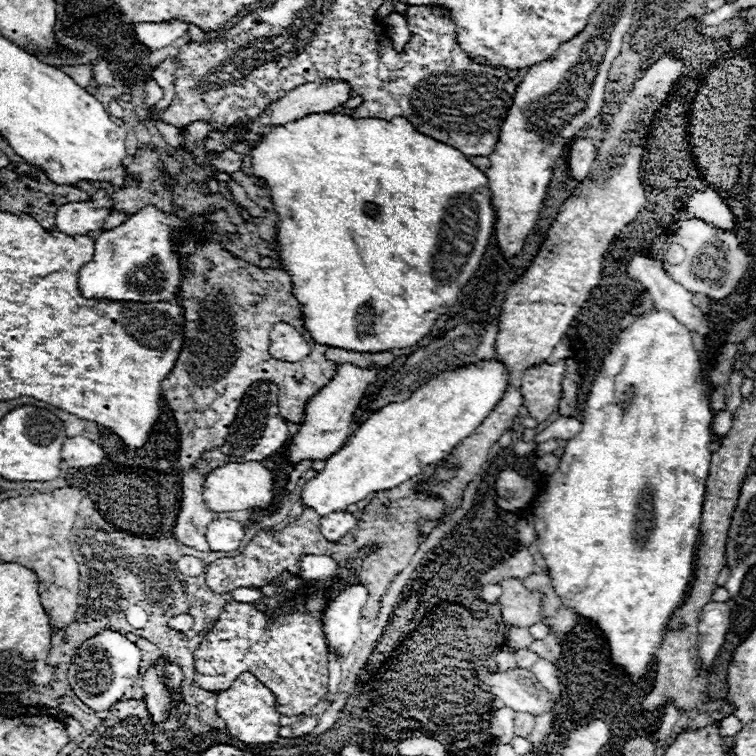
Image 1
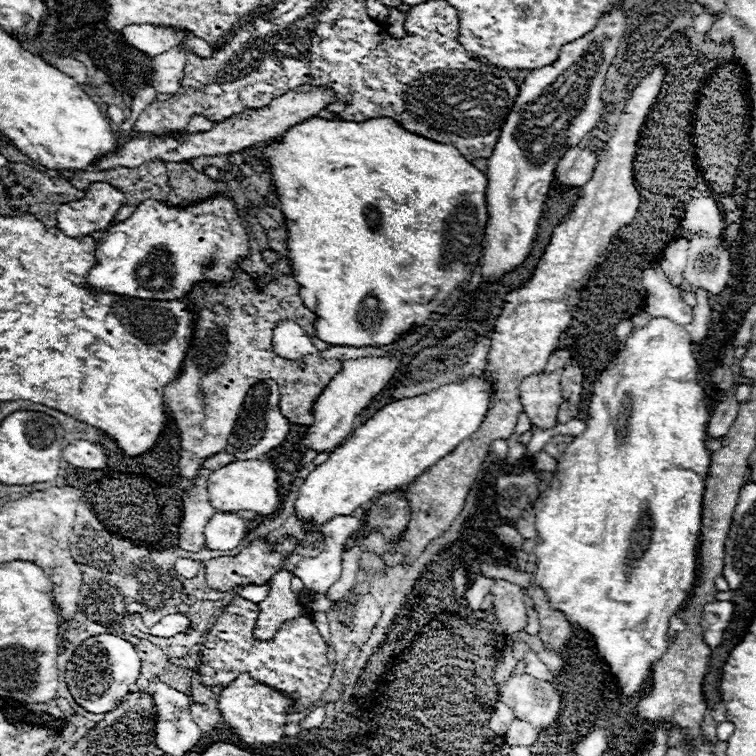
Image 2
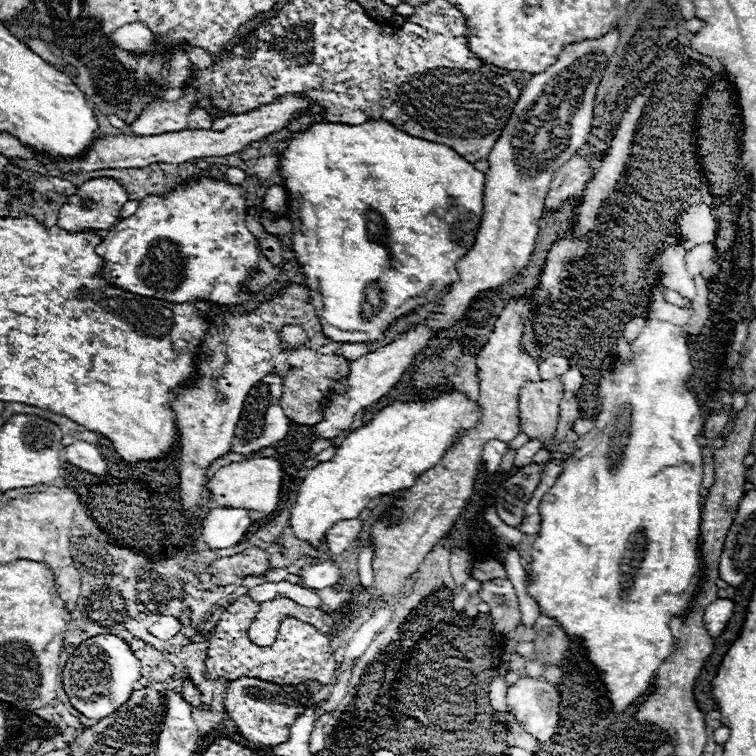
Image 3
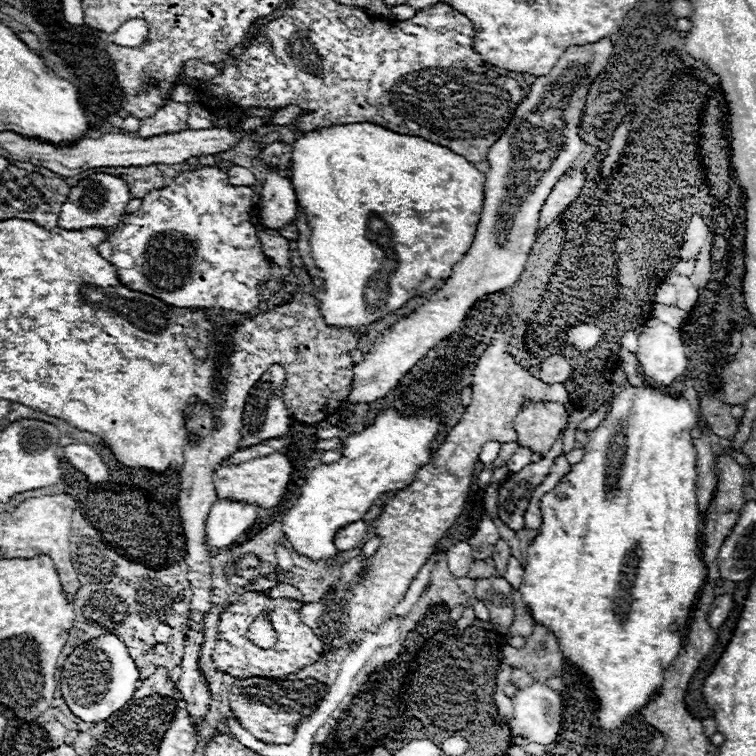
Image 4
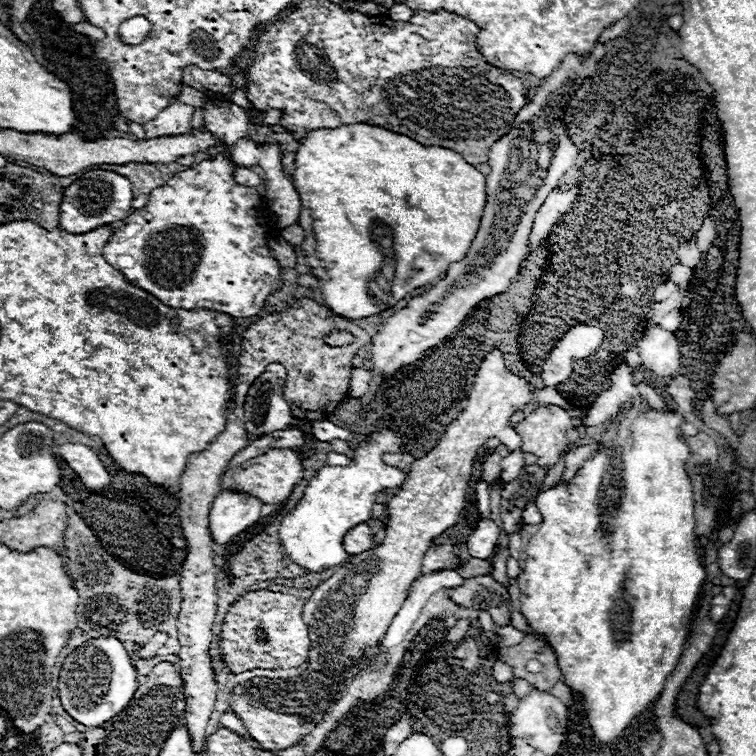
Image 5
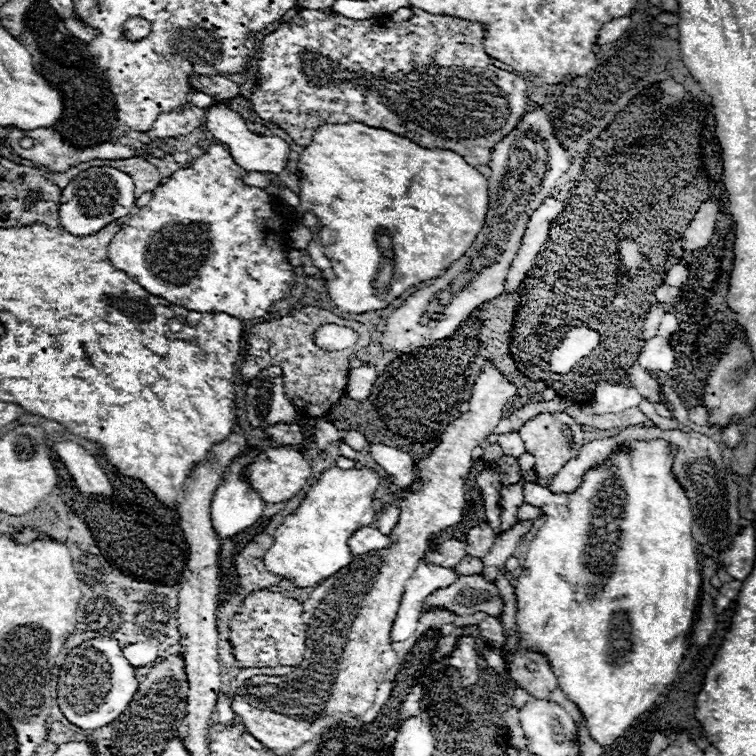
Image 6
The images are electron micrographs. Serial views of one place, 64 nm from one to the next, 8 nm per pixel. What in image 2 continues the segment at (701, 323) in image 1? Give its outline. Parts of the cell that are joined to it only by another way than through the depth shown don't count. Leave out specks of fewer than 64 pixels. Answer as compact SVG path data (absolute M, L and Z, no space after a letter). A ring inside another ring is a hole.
M660 266L646 268L642 272L642 282L644 282L646 292L648 292L645 311L650 317L670 318L672 322L682 324L682 326L692 322L692 308L686 306L684 302L680 302L678 296L682 292L678 288L672 288L666 282Z

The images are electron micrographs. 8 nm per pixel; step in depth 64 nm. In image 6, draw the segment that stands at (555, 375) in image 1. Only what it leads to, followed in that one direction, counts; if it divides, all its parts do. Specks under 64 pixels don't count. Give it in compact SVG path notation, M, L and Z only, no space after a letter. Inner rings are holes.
M538 414L530 418L518 434L524 440L526 452L536 458L536 474L540 480L552 480L552 476L556 476L556 472L584 446L584 430L568 414Z

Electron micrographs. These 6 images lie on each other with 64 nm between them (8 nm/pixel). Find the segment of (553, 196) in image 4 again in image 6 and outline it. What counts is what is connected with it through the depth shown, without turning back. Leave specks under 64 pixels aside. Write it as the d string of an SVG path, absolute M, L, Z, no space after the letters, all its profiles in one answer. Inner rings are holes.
M546 198L544 204L530 216L528 220L528 228L522 236L520 248L516 252L516 258L510 264L508 276L506 276L506 284L504 284L504 294L516 292L518 286L522 284L526 272L532 268L536 254L540 252L542 244L548 238L548 230L552 220L564 210L564 202L554 200L554 198Z

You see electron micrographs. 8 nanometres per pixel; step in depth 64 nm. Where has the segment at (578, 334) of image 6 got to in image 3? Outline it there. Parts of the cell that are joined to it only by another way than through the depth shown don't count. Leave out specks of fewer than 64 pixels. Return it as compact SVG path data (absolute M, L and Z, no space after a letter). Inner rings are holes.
M550 356L540 364L540 376L542 380L552 380L552 378L562 378L570 366L566 364L566 358L562 356Z

